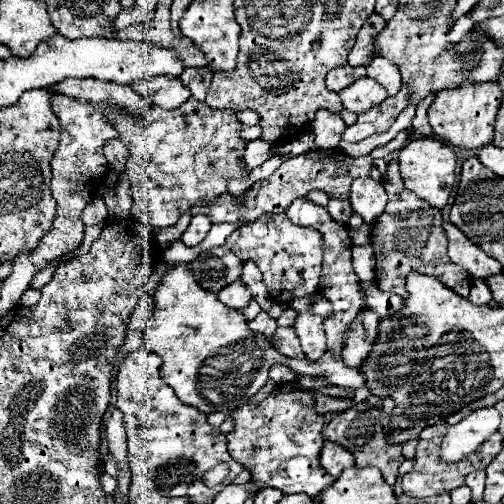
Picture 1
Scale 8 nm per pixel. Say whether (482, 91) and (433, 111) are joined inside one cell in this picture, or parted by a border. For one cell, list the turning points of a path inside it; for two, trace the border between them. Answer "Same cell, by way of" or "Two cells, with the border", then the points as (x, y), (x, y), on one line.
Same cell, by way of (471, 108), (435, 114)

